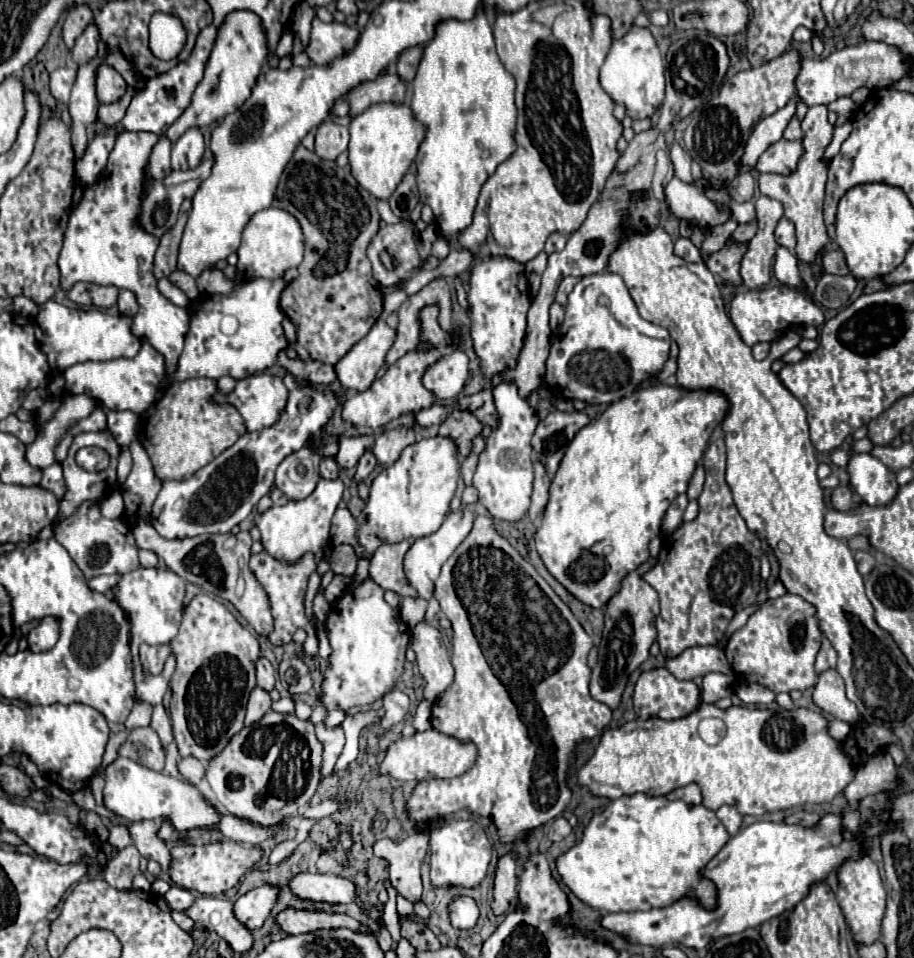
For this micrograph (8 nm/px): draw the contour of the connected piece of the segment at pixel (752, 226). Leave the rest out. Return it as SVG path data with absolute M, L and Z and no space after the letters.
M751 220L747 224L739 224L737 230L733 232L733 238L737 242L749 242L755 236L755 232L757 232L757 220Z

